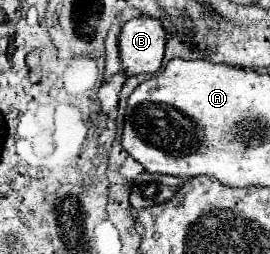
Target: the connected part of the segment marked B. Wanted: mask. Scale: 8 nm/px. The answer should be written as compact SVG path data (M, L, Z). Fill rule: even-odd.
M133 18L121 26L119 58L127 76L153 74L161 68L165 30L159 20Z

